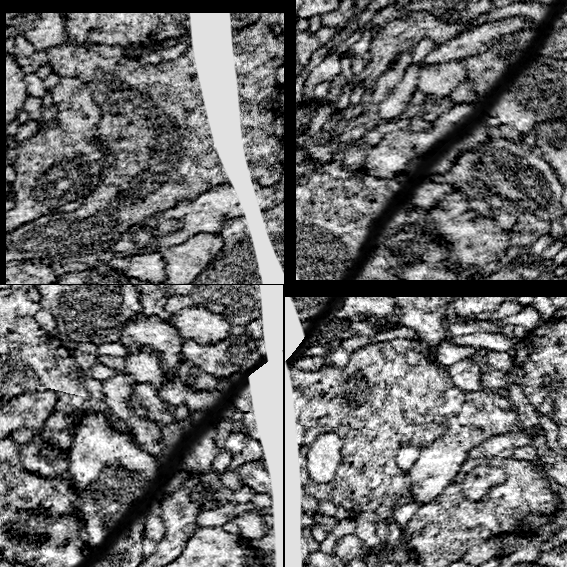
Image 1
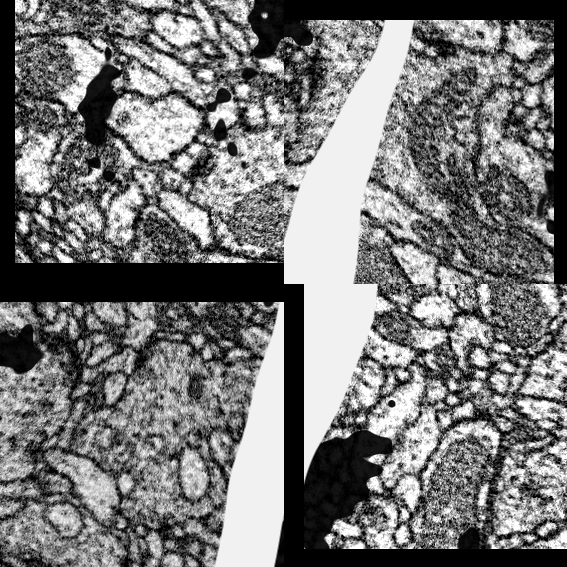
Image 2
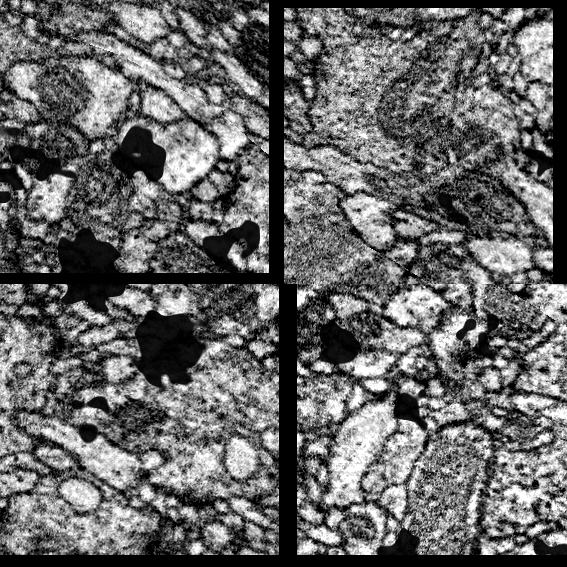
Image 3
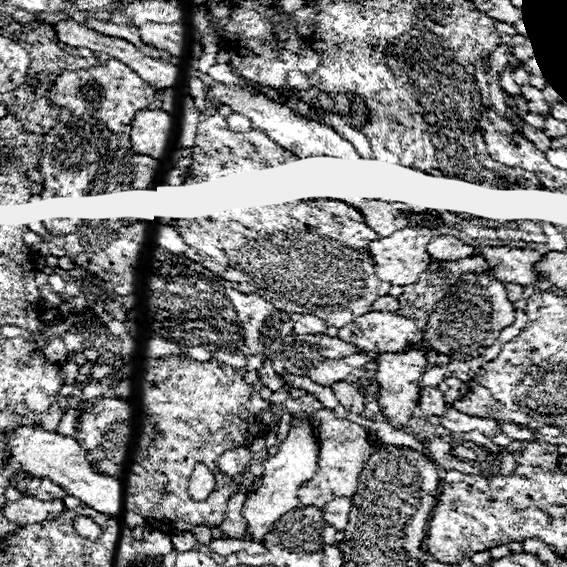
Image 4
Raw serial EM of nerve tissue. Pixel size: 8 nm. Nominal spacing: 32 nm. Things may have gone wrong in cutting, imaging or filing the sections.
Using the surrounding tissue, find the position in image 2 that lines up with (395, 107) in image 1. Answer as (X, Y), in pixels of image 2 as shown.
(227, 59)

